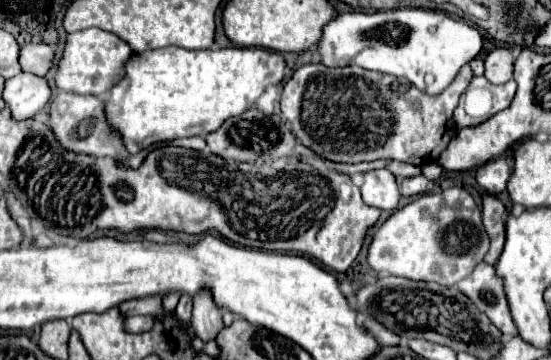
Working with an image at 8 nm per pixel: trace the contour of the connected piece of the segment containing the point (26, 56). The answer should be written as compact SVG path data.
M26 44L20 50L20 68L36 76L44 76L52 66L54 52L46 44Z

